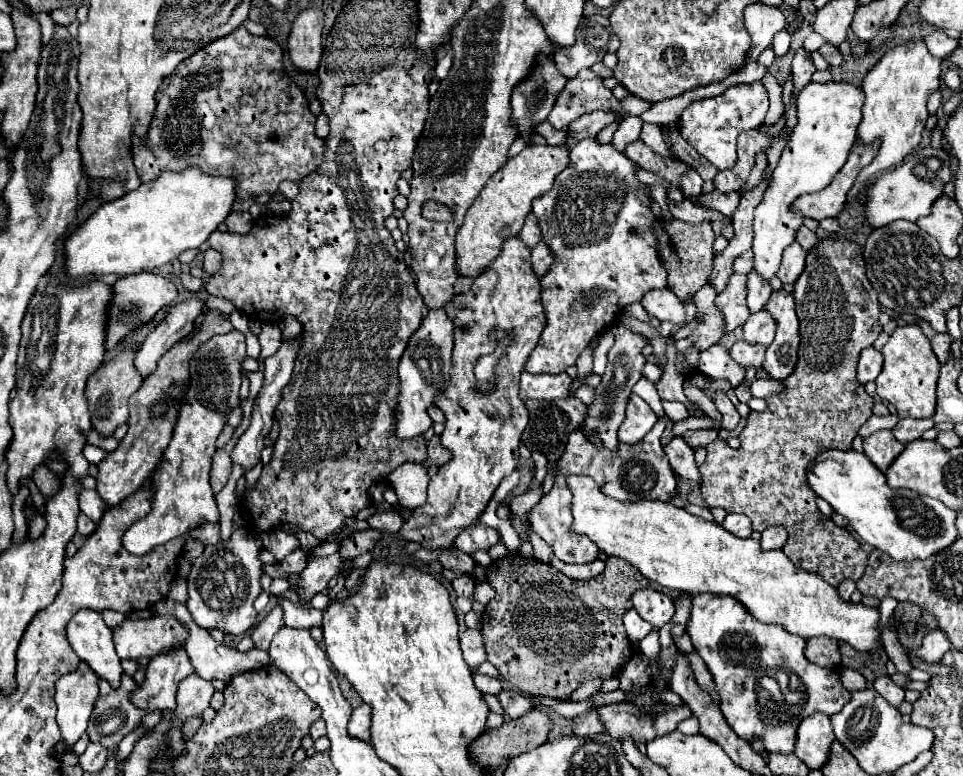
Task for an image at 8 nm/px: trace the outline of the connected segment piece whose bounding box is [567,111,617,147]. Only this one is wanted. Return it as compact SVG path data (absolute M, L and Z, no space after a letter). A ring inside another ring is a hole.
M595 111L595 113L587 113L579 119L575 119L569 127L569 139L567 139L567 147L571 147L571 141L581 141L581 139L589 139L589 137L597 137L597 133L607 127L607 123L613 123L617 117L617 113L613 111Z

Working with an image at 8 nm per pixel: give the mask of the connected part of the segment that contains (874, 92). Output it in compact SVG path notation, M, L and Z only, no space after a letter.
M913 39L909 43L889 49L865 75L861 85L865 93L863 121L859 125L857 137L863 139L863 143L867 145L875 139L881 139L881 147L873 163L859 173L859 179L871 179L879 171L895 169L919 145L925 121L929 117L927 97L939 89L939 83L941 59L929 53L923 39Z

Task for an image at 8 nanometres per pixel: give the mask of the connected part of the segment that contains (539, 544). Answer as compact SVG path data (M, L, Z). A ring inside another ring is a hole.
M527 527L527 535L529 535L529 541L531 541L531 545L533 545L533 557L535 559L541 559L541 561L551 561L551 557L553 557L553 551L551 551L551 547L531 529L531 527Z

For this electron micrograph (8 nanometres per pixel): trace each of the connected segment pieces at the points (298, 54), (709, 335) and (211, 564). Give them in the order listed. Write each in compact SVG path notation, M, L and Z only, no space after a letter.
M309 7L297 15L289 35L289 57L293 67L303 73L317 73L323 53L323 11Z
M705 285L701 291L693 295L693 303L697 305L697 313L695 313L697 327L691 331L689 337L676 342L679 351L683 352L690 347L707 351L723 337L723 317L715 305L715 297L717 293L711 285Z
M233 529L229 543L219 541L217 545L207 545L203 555L193 561L191 573L187 577L189 597L185 607L199 627L219 629L223 635L239 637L255 625L257 611L253 607L253 601L263 591L263 561L259 559L259 553L263 549L265 547L261 539L257 539L255 543L255 531Z

